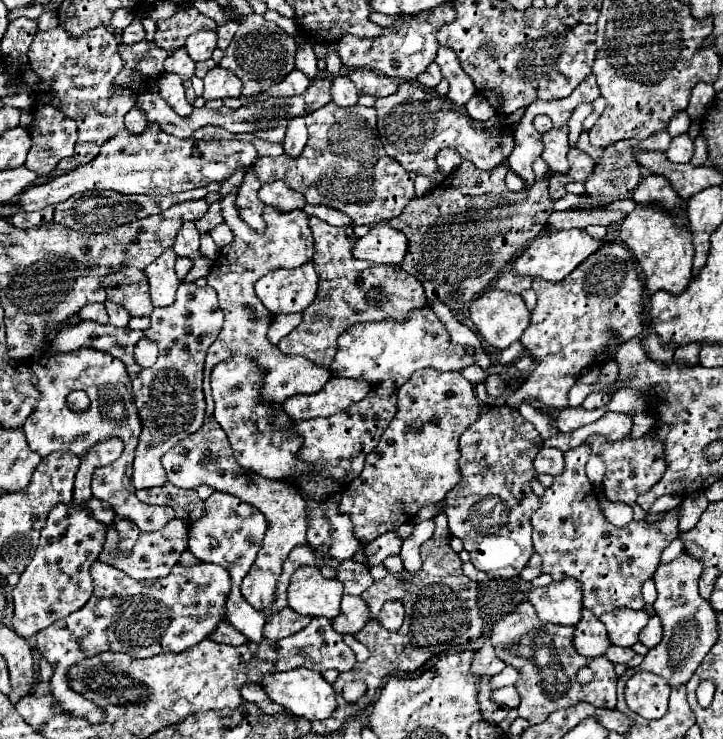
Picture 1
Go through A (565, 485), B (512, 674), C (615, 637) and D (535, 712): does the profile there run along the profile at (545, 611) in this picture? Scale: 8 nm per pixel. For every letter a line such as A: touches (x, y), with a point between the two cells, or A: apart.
A: touches (580, 585)
B: apart
C: apart
D: touches (545, 621)

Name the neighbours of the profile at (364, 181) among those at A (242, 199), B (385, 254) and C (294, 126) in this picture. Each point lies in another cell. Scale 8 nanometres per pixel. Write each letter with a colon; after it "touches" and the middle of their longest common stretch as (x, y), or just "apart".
A: touches (256, 176)
B: touches (378, 222)
C: touches (305, 143)

